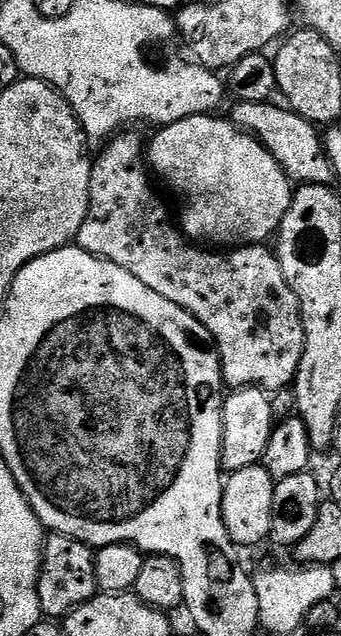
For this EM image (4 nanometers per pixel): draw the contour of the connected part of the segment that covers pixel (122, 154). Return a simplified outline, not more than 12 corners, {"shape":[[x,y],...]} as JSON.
{"shape":[[145,142],[94,159],[79,249],[211,333],[232,391],[288,389],[305,332],[276,251],[198,250]]}

